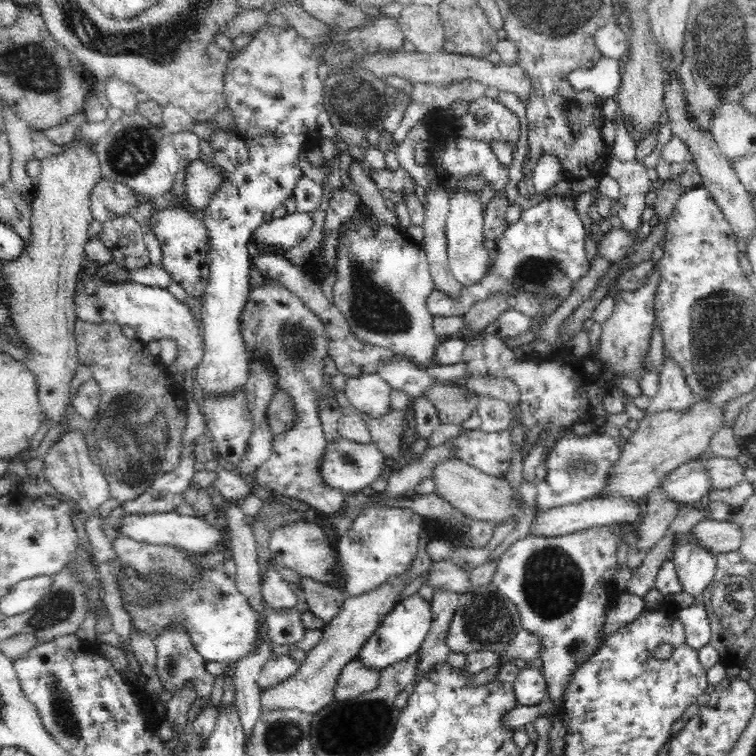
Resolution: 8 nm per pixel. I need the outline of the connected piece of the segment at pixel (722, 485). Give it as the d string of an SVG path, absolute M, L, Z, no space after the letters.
M710 451L700 454L699 457L705 458L704 469L710 477L710 490L726 489L743 482L747 468L744 469L737 459L712 455Z

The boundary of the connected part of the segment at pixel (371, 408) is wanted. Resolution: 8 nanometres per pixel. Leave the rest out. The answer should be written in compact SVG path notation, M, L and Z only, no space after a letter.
M376 372L347 377L342 391L358 413L380 418L391 412L392 388Z

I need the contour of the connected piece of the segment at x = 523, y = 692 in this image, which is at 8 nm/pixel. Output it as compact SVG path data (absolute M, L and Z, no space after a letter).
M528 662L525 668L519 670L512 690L514 690L517 703L522 705L535 705L542 700L547 692L541 669Z

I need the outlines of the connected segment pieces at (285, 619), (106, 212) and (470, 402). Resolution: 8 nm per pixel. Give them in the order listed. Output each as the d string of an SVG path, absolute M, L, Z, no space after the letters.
M266 601L263 602L263 605L269 626L269 639L274 644L294 644L294 642L302 640L306 627L301 622L301 614L298 610L276 612L276 610L269 608Z
M102 177L92 188L90 206L92 220L105 223L128 215L132 206L154 202L154 197L142 198L124 183Z
M436 382L425 390L425 399L437 409L440 422L462 424L476 413L479 394L471 392L464 385Z

